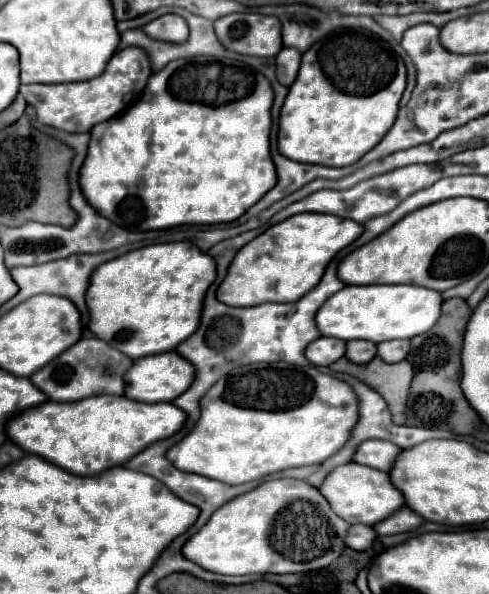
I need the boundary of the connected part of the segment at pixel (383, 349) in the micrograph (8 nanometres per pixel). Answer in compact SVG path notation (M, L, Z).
M388 340L378 344L378 356L384 362L402 362L408 356L410 340Z

